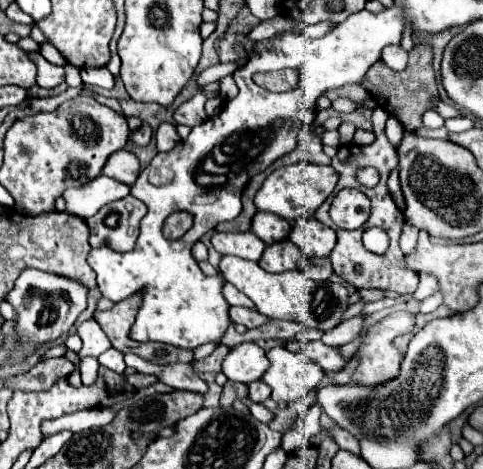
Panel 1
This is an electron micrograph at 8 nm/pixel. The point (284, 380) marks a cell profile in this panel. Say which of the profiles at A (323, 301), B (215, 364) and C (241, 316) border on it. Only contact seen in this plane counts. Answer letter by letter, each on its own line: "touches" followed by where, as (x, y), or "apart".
A: apart
B: apart
C: apart

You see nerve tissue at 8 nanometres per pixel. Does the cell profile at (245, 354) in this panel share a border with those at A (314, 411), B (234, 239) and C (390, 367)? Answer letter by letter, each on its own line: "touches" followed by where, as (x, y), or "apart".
A: apart
B: apart
C: apart

